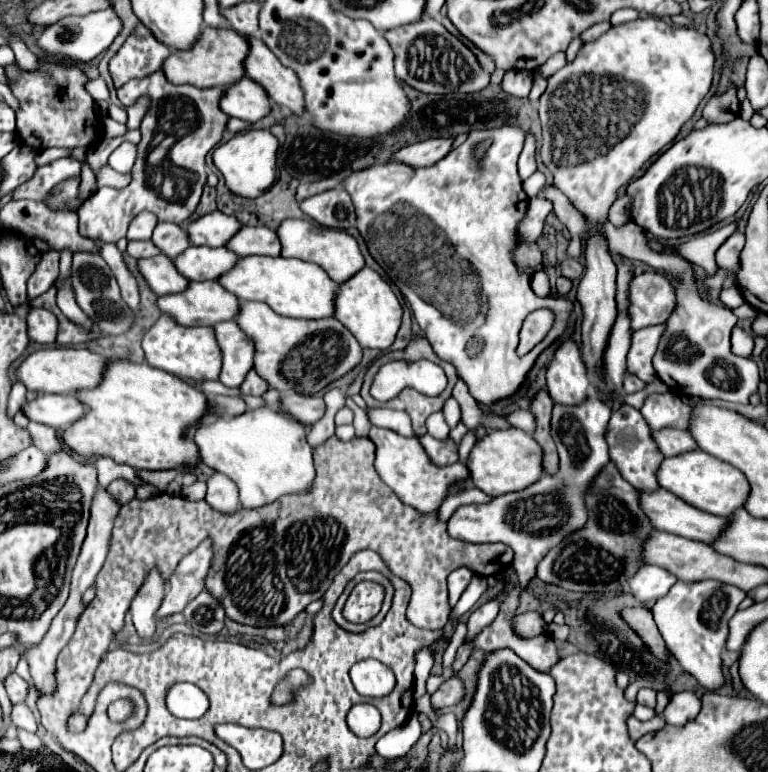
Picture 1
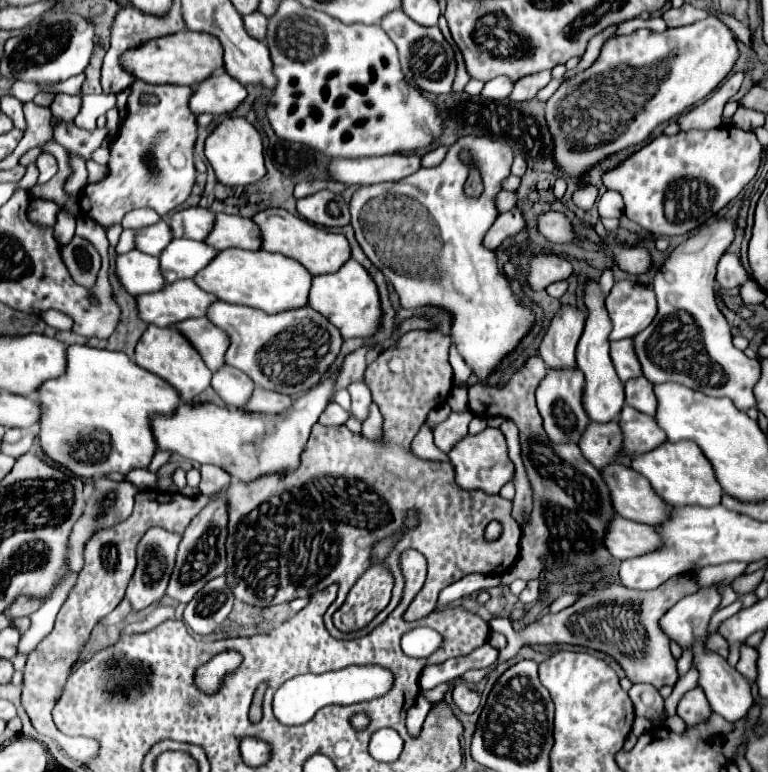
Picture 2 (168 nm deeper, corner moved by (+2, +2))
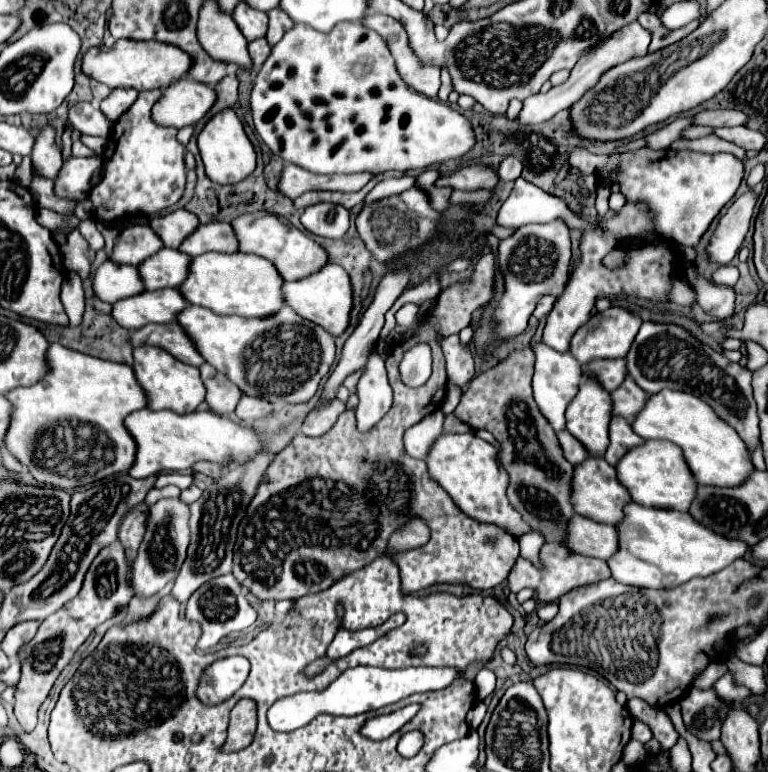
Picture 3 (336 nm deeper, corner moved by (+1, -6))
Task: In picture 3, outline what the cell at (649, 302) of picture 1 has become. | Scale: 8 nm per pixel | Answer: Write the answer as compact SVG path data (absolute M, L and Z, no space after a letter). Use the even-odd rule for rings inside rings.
M609 307L603 313L591 315L591 319L575 333L571 339L571 349L569 353L581 363L587 365L593 359L611 359L611 357L625 357L627 349L631 347L635 335L639 333L643 319L639 315L633 315L625 307Z

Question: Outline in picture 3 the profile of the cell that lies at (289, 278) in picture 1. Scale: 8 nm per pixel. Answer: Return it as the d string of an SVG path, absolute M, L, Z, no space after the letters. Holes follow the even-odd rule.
M205 253L193 257L191 275L179 287L183 297L191 305L201 305L217 315L241 315L241 317L271 317L283 305L283 277L277 273L275 265L259 255L247 253Z

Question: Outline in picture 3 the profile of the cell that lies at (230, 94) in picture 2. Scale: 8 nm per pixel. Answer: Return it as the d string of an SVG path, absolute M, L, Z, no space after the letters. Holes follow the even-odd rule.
M183 77L177 81L177 85L163 89L163 101L155 105L153 117L161 125L173 125L181 129L203 119L215 101L217 93L213 87Z

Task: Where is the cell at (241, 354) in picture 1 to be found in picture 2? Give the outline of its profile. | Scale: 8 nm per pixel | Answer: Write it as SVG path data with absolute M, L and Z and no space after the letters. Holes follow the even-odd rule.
M206 317L182 321L182 325L172 325L172 327L182 331L182 335L190 341L190 345L194 345L194 349L198 349L200 357L204 359L204 363L210 371L218 371L224 365L228 337L222 329L212 325Z

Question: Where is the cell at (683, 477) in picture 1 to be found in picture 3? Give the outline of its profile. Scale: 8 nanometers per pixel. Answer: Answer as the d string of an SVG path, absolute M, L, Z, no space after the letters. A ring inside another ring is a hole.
M647 441L641 447L633 447L615 465L619 481L627 487L633 501L643 507L663 507L689 511L697 497L697 479L693 477L683 451L667 441Z

